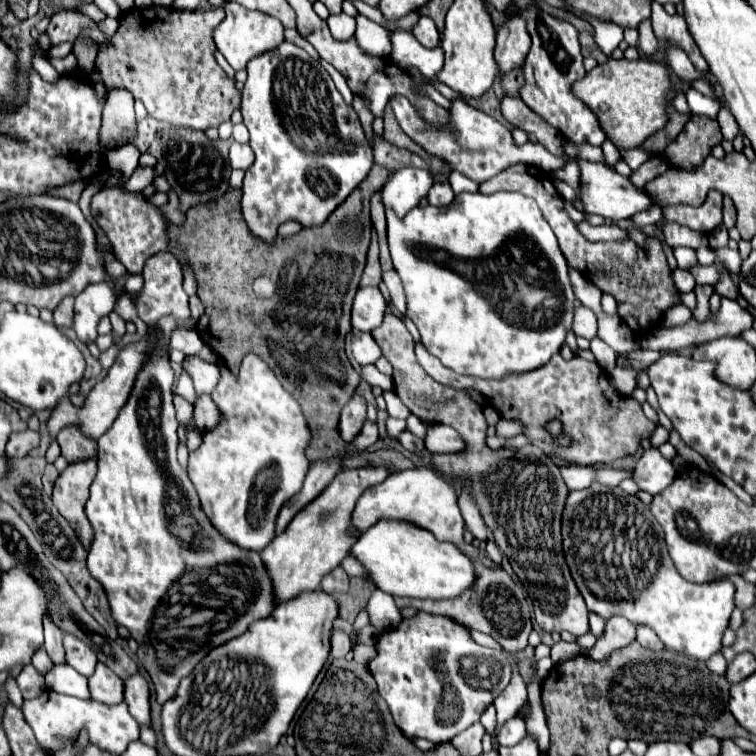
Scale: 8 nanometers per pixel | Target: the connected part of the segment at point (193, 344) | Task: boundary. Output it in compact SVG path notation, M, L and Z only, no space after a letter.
M175 330L175 334L171 334L171 348L177 348L189 356L203 348L203 340L195 330Z

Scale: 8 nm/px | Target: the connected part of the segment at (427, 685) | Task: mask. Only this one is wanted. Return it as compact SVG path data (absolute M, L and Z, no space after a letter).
M419 612L415 618L403 620L395 630L389 630L377 640L377 656L369 662L369 670L377 682L379 694L389 704L395 724L405 736L427 738L433 744L453 740L459 732L479 720L483 710L507 688L513 666L503 650L483 648L473 642L467 630L451 618Z

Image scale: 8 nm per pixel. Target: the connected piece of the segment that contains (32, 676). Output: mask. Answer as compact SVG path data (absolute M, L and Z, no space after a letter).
M29 664L17 676L17 684L19 684L19 690L21 690L23 698L31 700L31 698L35 698L35 696L39 696L43 692L43 688L45 688L45 676L41 672L37 672L33 664Z

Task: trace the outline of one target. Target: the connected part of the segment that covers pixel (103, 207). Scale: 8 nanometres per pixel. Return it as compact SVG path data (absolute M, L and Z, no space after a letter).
M121 186L103 188L93 196L91 212L97 224L107 232L115 250L115 258L127 268L129 274L137 274L139 264L143 264L149 256L157 254L159 250L169 250L167 234L165 234L167 218L161 214L157 206L147 204L141 194L123 192Z

